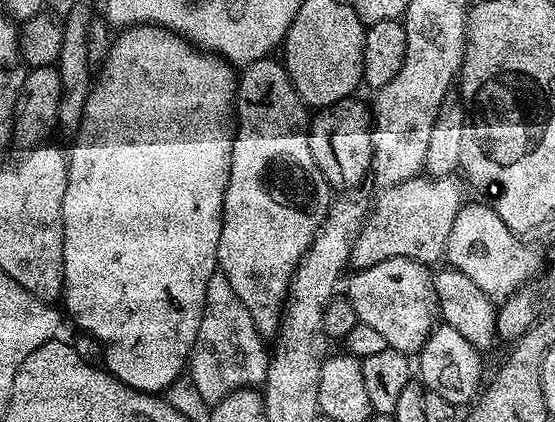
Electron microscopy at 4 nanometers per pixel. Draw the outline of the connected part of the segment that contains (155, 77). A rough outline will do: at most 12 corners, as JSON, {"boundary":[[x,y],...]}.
{"boundary":[[114,37],[67,156],[62,307],[166,393],[217,271],[237,72]]}

